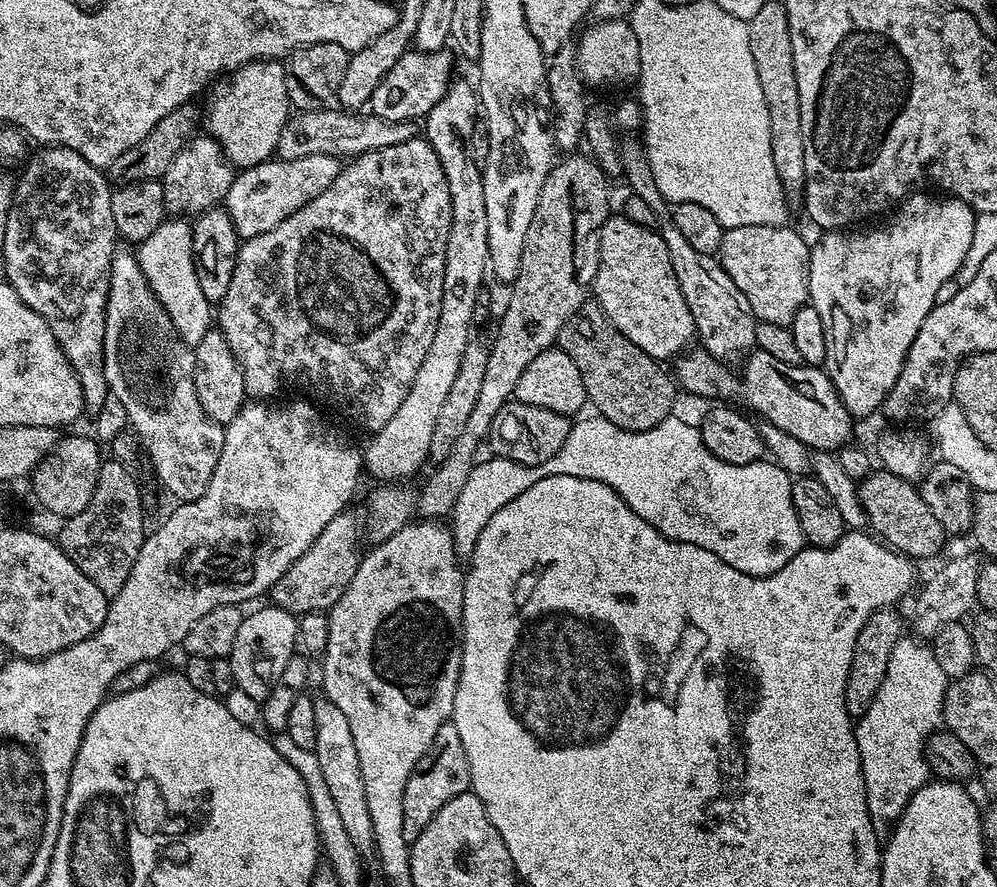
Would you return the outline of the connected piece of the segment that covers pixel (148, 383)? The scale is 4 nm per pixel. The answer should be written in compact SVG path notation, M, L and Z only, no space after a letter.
M120 250L112 257L112 273L108 275L108 301L104 311L104 365L106 366L106 382L111 399L115 403L117 400L124 407L124 412L128 415L129 422L132 423L133 429L131 428L131 431L134 433L139 447L141 449L144 447L148 451L148 460L152 463L152 468L156 471L161 486L170 495L177 496L175 499L180 502L202 498L202 494L206 494L206 486L210 486L210 478L214 478L214 466L218 466L218 458L222 458L225 425L214 422L208 417L206 410L202 410L202 406L198 402L198 394L194 394L194 354L192 348L174 330L170 316L166 314L162 302L158 302L154 290L150 290L150 282L146 282L140 264L131 251L128 253Z

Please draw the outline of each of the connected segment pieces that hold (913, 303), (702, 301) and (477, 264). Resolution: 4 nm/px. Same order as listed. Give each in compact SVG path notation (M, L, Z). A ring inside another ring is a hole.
M924 194L909 195L887 217L885 228L868 228L865 232L828 230L810 248L808 294L818 314L822 314L824 329L828 331L823 367L846 410L856 418L868 416L883 405L888 392L896 385L922 322L926 322L926 314L936 307L944 283L959 273L974 238L977 213L966 202L947 194L920 195Z
M632 134L622 136L620 157L623 166L622 176L630 184L631 193L645 199L657 218L658 230L670 253L670 262L674 269L674 276L678 278L679 289L682 290L682 296L686 299L691 317L694 318L701 347L719 360L727 360L726 358L730 356L751 351L756 343L758 321L753 311L750 310L746 296L738 290L738 286L734 285L733 280L715 257L694 250L674 226L671 205L659 190L654 179L654 172L650 169L643 141Z
M457 79L449 84L448 92L428 111L426 123L428 144L438 154L446 182L450 186L450 234L446 238L446 270L442 282L442 310L438 314L438 326L426 359L418 366L414 382L402 398L402 406L394 410L394 418L386 422L371 437L368 449L363 449L362 464L377 476L380 482L404 482L419 470L428 460L430 437L434 435L434 421L438 409L450 385L462 366L462 354L473 339L472 319L476 316L476 299L484 284L484 272L489 271L488 231L486 230L486 198L481 165L472 161L468 153L468 139L478 123L478 92L466 81Z

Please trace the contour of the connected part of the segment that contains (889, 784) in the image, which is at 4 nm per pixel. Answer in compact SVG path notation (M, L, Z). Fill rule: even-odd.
M901 638L896 643L874 702L854 724L866 806L877 830L891 829L912 795L930 779L926 745L928 737L941 727L944 692L950 683L931 647L923 639L911 639Z

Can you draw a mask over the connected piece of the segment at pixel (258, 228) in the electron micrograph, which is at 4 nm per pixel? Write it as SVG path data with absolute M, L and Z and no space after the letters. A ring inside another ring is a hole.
M316 153L293 160L269 158L263 164L237 171L233 175L226 201L236 233L244 240L249 240L258 234L274 230L278 222L290 218L290 214L322 194L322 190L326 190L326 186L330 186L334 178L338 178L341 167L341 161L337 157Z

